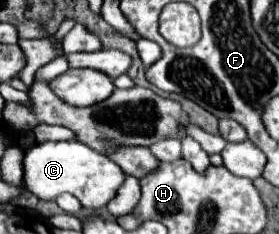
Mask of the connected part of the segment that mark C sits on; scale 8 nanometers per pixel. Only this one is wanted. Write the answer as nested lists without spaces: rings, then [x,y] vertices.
[[[44,141],[24,149],[24,185],[30,193],[40,199],[56,199],[62,193],[78,197],[82,207],[98,209],[104,207],[118,191],[124,181],[124,171],[110,161],[106,155],[90,149],[88,145],[72,141]]]

